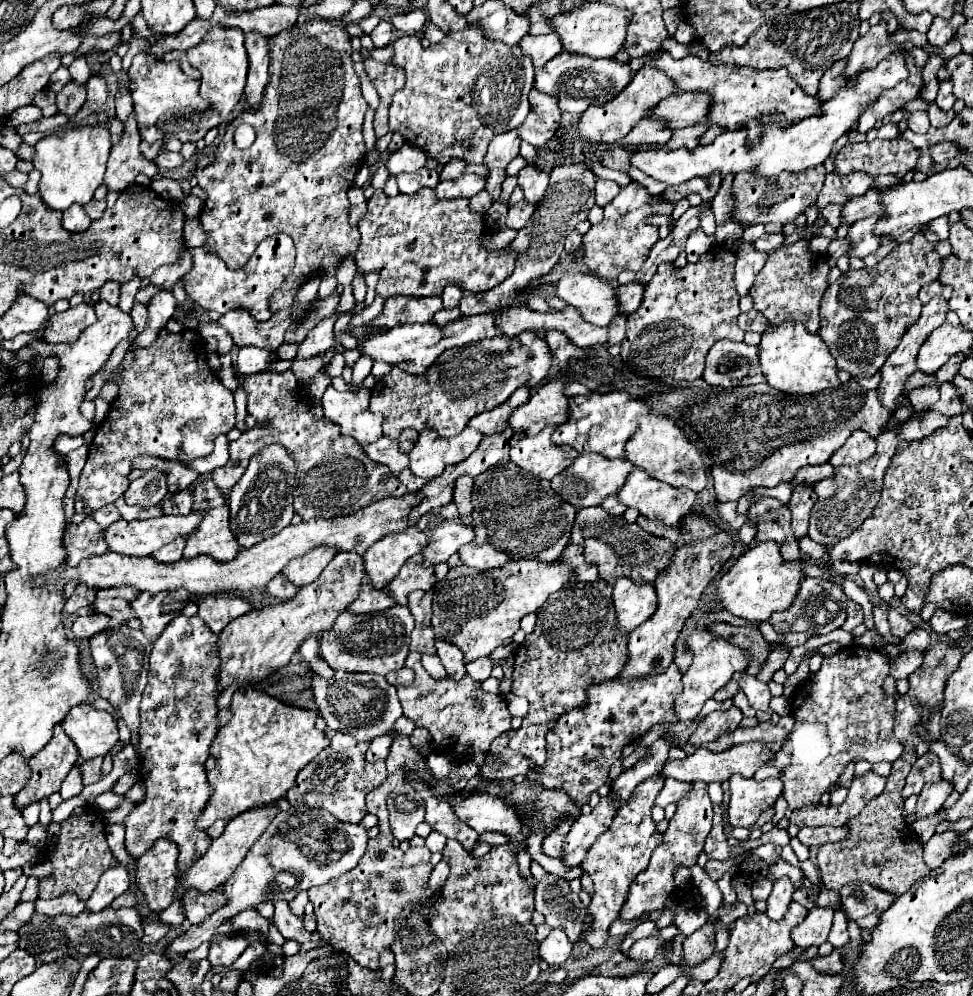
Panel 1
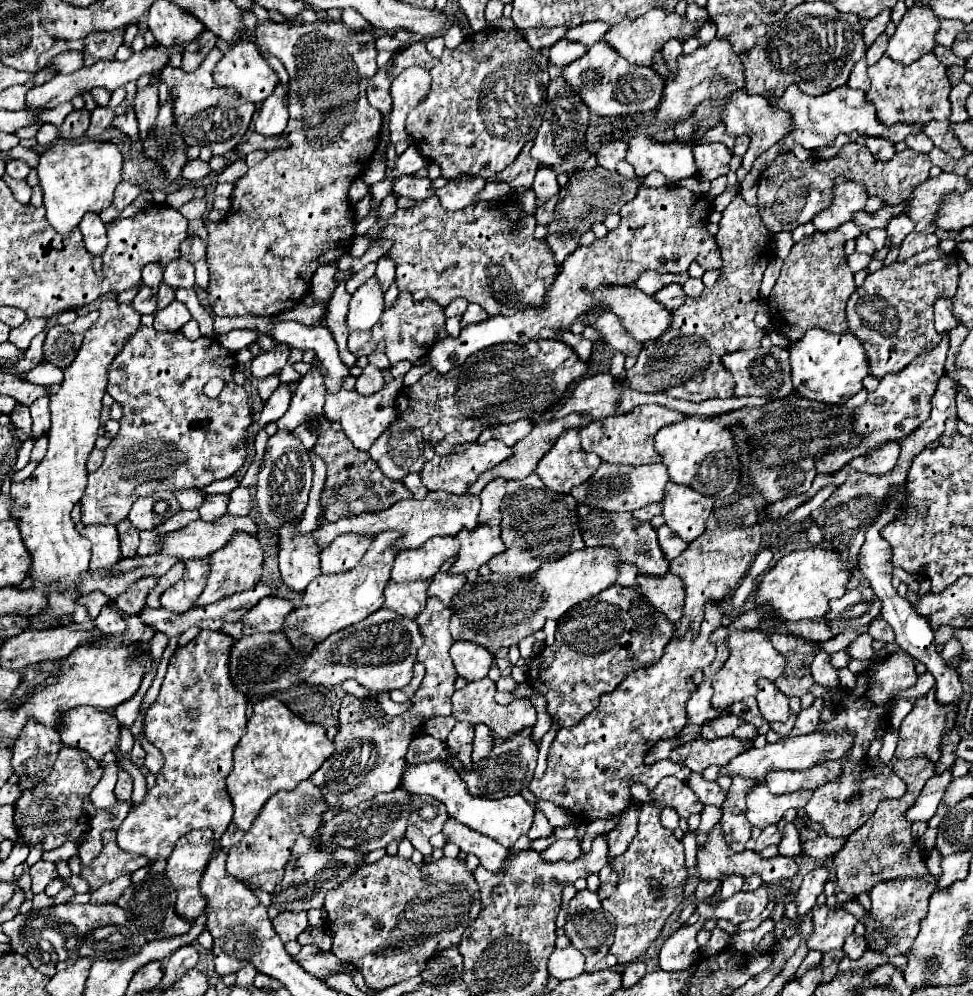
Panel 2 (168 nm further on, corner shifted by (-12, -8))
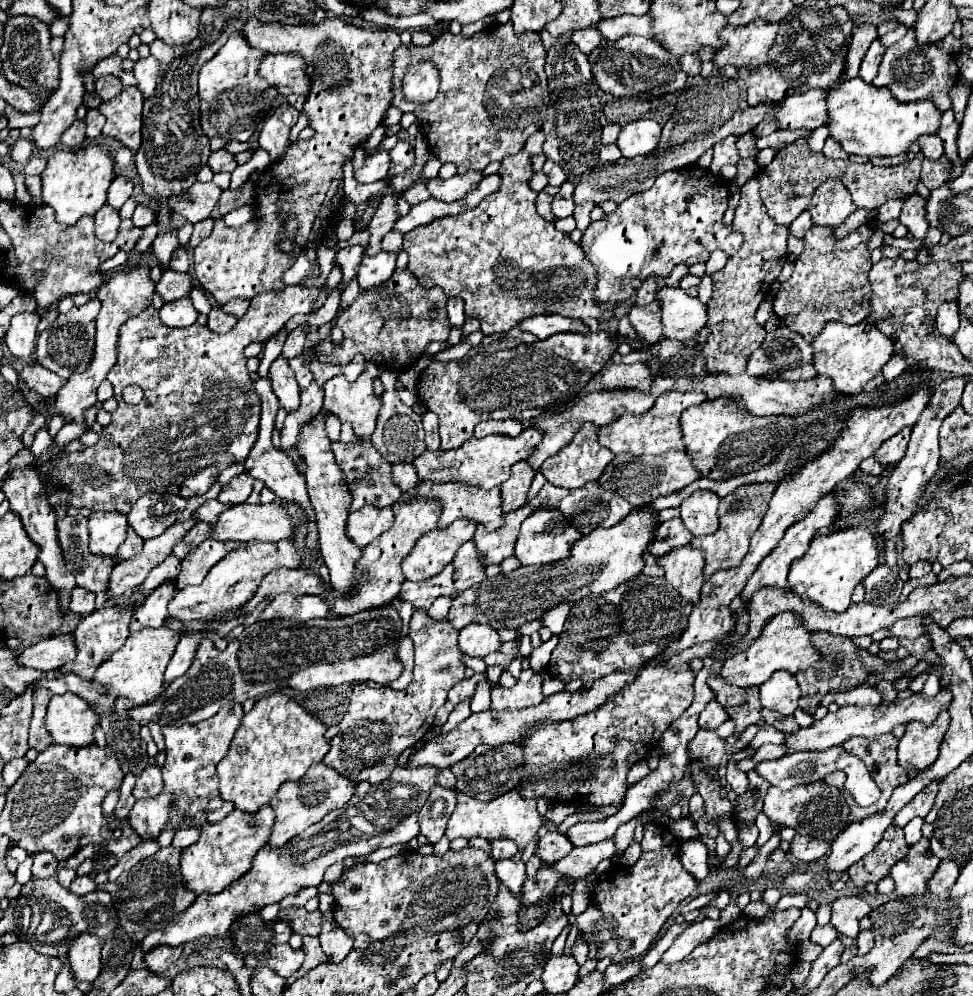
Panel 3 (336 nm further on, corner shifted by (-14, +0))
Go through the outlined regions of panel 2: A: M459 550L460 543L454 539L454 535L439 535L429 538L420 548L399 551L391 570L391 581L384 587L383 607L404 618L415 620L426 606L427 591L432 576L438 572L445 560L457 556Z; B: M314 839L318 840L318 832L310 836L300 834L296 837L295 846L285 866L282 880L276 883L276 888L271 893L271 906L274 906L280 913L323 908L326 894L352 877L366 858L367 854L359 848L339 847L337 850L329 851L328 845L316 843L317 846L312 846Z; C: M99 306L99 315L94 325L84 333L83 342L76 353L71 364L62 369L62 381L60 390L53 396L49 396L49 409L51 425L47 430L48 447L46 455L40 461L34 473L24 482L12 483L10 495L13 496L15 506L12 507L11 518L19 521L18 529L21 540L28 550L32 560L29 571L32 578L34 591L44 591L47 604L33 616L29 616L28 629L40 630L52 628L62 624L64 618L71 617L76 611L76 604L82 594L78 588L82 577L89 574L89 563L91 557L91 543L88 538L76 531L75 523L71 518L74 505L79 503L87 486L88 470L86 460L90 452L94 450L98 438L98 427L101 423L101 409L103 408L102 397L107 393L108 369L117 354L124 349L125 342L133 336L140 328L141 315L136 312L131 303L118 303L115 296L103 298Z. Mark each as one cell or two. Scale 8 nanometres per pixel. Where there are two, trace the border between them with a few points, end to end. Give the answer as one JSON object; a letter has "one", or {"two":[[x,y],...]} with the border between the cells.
{"A":{"two":[[430,579],[402,582],[391,581]]},"B":"one","C":"one"}

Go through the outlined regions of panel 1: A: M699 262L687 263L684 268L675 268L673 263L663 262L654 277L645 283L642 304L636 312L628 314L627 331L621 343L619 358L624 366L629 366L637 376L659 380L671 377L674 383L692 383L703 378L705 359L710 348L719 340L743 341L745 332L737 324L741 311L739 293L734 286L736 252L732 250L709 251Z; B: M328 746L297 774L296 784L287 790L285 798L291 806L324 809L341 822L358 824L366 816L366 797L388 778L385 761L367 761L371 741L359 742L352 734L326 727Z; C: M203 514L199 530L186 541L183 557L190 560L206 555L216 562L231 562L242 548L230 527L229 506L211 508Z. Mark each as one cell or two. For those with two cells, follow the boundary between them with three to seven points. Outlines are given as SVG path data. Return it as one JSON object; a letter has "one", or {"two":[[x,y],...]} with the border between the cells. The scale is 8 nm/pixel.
{"A":"one","B":"one","C":"one"}

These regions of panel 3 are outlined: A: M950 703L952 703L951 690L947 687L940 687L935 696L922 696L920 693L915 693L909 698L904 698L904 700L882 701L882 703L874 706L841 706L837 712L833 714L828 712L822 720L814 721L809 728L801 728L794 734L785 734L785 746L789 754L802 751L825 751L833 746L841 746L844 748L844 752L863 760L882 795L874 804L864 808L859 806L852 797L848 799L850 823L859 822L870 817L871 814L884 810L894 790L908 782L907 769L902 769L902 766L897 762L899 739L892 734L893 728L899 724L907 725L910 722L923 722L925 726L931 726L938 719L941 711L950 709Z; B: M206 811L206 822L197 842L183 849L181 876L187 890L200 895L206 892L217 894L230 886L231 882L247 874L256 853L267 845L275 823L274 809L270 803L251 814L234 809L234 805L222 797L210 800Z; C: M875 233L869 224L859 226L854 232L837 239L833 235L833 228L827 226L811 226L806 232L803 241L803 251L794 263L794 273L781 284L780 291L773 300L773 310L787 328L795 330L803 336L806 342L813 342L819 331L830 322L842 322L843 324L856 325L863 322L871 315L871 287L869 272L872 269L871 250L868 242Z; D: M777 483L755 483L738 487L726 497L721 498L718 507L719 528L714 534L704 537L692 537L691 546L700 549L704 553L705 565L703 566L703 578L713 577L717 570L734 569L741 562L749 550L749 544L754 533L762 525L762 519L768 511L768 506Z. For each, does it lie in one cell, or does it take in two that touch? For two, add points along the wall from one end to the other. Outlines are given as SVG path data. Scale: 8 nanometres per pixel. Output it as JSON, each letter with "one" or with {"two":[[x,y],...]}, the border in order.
{"A":{"two":[[891,733],[886,732],[877,736],[850,737],[841,744],[842,746]]},"B":{"two":[[234,810],[230,811],[216,823],[207,823]]},"C":"one","D":"one"}

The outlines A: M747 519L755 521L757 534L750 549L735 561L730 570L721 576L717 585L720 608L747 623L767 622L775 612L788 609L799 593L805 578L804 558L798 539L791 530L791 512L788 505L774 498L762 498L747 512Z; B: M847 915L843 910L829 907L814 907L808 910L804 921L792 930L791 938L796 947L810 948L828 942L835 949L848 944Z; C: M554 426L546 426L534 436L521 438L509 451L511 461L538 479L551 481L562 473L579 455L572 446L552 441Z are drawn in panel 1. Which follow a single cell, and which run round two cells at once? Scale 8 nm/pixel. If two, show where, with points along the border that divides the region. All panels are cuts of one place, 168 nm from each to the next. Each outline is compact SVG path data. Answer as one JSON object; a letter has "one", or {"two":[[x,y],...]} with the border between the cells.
{"A":{"two":[[754,543],[772,540],[779,546],[780,554],[784,558],[792,560],[801,558]]},"B":{"two":[[835,909],[831,924],[827,939]]},"C":"one"}

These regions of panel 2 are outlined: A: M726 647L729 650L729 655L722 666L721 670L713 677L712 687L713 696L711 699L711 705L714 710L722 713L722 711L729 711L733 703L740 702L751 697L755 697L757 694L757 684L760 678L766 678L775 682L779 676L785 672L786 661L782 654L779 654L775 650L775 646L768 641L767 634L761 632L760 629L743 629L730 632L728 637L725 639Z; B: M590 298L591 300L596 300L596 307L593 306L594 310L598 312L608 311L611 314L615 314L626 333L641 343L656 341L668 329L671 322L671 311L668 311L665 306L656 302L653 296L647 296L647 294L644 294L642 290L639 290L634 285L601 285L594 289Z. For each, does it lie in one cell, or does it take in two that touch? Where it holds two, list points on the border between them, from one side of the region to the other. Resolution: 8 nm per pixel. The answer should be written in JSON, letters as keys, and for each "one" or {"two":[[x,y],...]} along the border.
{"A":"one","B":"one"}

